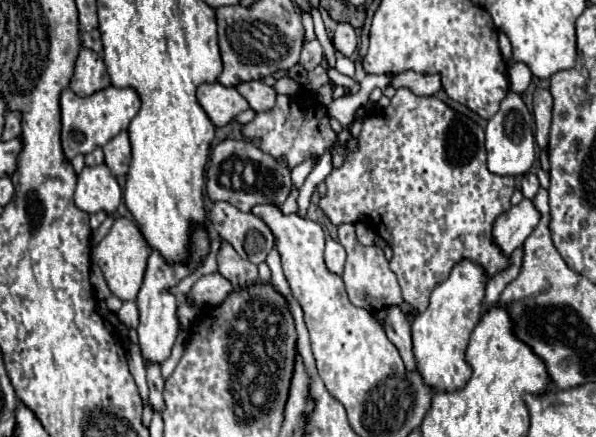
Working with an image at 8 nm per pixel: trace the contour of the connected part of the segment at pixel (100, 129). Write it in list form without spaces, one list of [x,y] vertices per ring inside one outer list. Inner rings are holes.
[[[108,86],[88,98],[76,96],[72,90],[64,90],[60,96],[62,112],[62,152],[66,160],[72,160],[76,154],[90,154],[94,148],[104,146],[110,138],[128,128],[130,120],[140,110],[140,98],[132,88],[114,88]]]

